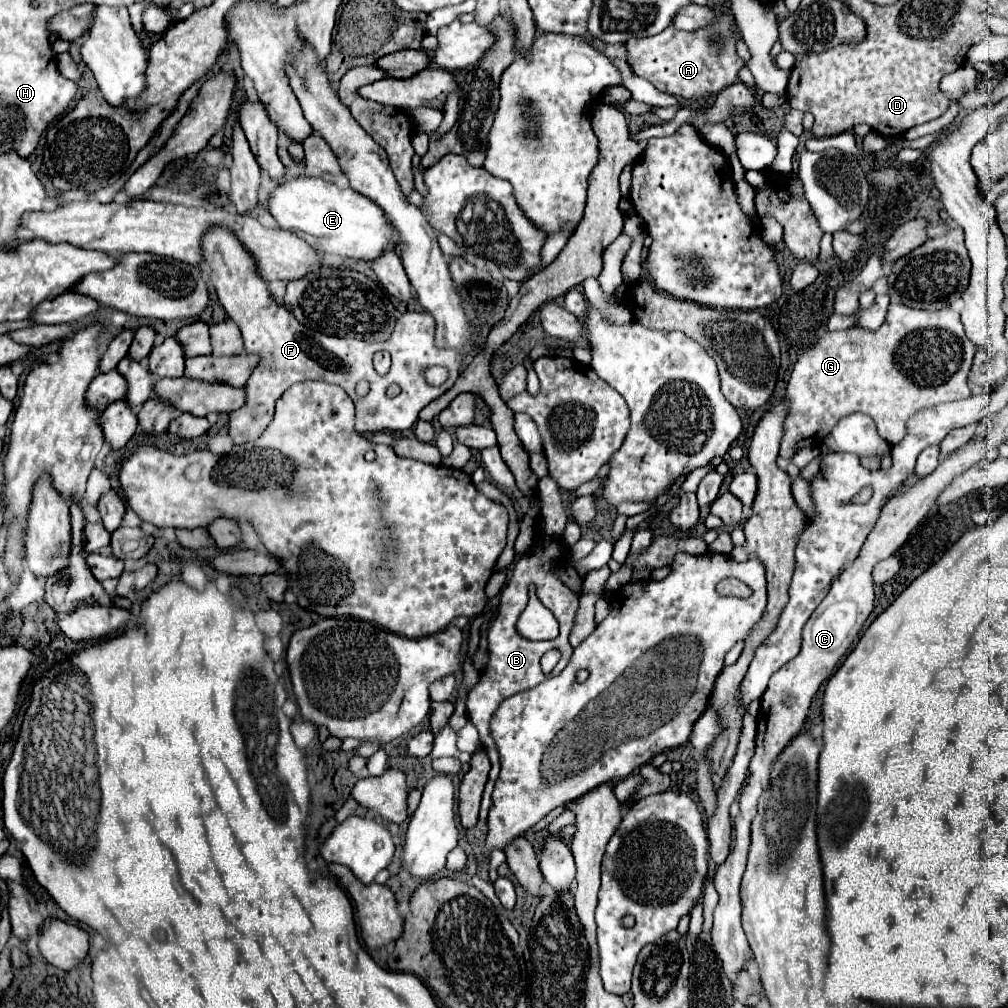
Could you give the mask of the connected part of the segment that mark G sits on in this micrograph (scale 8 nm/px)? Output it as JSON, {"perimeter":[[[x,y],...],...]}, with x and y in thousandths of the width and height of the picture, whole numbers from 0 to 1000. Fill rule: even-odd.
{"perimeter":[[[883,301],[879,311],[877,322],[861,332],[841,332],[839,328],[819,330],[815,338],[808,344],[800,346],[790,358],[782,384],[780,394],[784,396],[784,410],[778,418],[780,432],[774,441],[774,453],[784,457],[786,451],[798,443],[813,443],[815,438],[821,434],[823,426],[843,410],[859,410],[869,420],[873,434],[889,441],[899,432],[899,418],[915,406],[942,400],[946,396],[962,394],[962,386],[958,382],[964,354],[968,350],[968,342],[958,334],[956,322],[952,318],[952,311],[944,307],[935,309],[911,309],[901,307],[895,301]]]}

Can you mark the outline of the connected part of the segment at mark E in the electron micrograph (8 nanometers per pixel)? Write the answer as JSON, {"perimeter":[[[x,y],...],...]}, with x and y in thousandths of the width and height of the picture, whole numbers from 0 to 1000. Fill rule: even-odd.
{"perimeter":[[[294,176],[278,182],[266,195],[266,209],[276,225],[300,235],[308,245],[351,257],[373,257],[385,241],[395,239],[387,219],[375,203],[349,188],[337,188],[317,176]]]}

